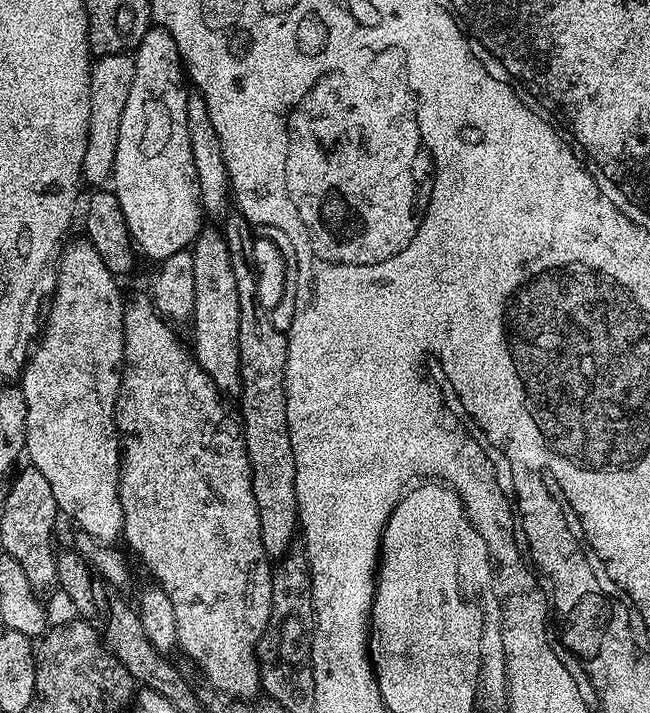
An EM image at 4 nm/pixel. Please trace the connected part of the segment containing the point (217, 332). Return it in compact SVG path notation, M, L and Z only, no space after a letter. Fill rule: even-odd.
M208 226L197 236L190 251L194 258L194 310L190 321L190 351L198 366L210 374L220 393L236 394L240 390L238 281L234 278L234 270L230 270L230 250L223 235Z

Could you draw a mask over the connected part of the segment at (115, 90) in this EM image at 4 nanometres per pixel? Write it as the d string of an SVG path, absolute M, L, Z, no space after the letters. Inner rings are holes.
M126 52L99 57L92 65L90 130L88 131L82 173L85 185L104 186L112 179L114 154L118 154L118 126L122 126L122 110L126 110L126 98L130 98L130 86L134 86L135 65L135 59Z

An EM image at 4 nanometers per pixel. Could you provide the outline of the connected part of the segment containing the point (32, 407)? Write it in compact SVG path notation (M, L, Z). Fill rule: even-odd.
M87 238L80 240L69 239L63 245L60 259L56 265L56 289L52 291L52 299L46 308L46 315L42 320L42 331L38 337L38 346L33 347L28 363L24 365L22 373L22 391L26 398L26 442L24 451L26 460L31 467L36 468L50 482L50 490L54 493L54 502L61 513L64 512L85 532L93 536L96 542L104 546L115 545L121 539L124 530L122 518L122 502L118 494L120 485L120 432L116 428L116 399L120 393L120 374L124 371L124 310L126 307L125 297L120 297L120 288L117 277L102 262L98 250Z

